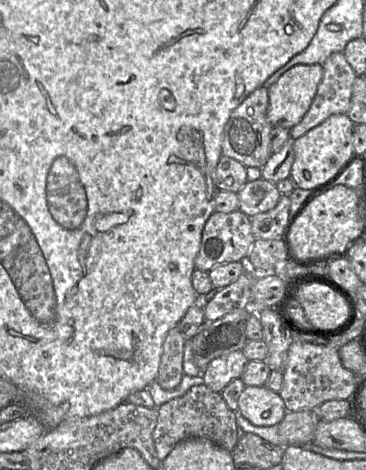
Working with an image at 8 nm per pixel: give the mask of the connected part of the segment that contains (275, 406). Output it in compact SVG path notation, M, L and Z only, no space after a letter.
M245 386L238 399L238 408L255 426L279 424L287 413L280 394L265 386Z

